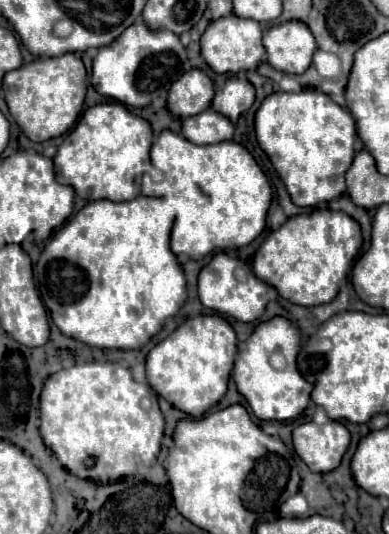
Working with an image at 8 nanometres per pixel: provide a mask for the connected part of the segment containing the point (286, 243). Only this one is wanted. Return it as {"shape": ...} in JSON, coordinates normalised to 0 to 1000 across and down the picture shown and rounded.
{"shape":[[[807,391],[797,399],[746,406],[720,429],[699,433],[684,444],[684,451],[653,478],[653,515],[663,515],[663,522],[684,526],[689,534],[710,537],[710,545],[751,567],[766,567],[781,575],[828,571],[853,564],[869,552],[874,530],[895,515],[895,504],[905,500],[905,489],[920,478],[925,463],[931,463],[931,433],[925,433],[925,421],[900,403],[879,395]]]}

